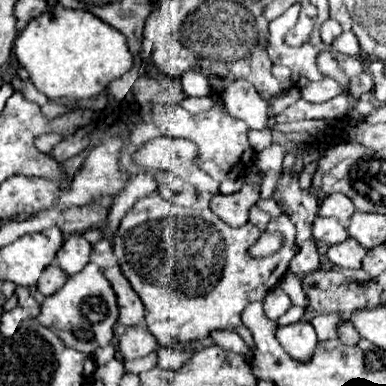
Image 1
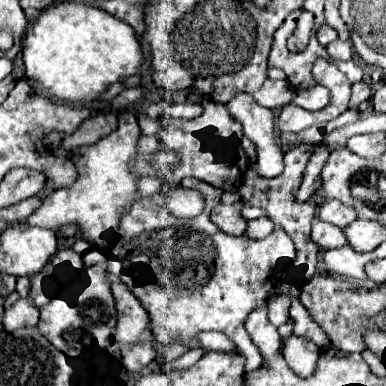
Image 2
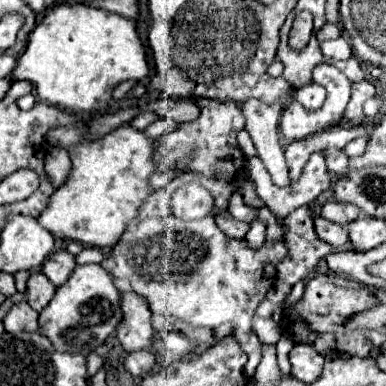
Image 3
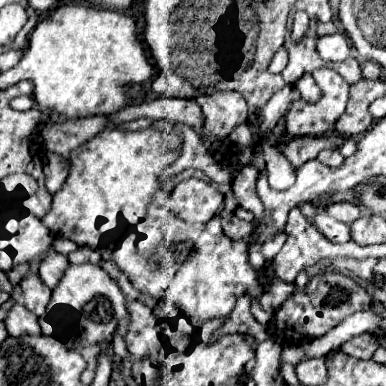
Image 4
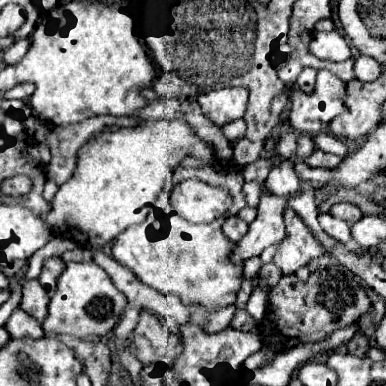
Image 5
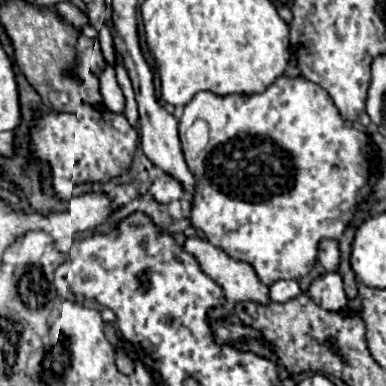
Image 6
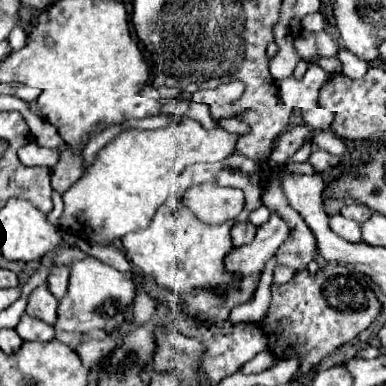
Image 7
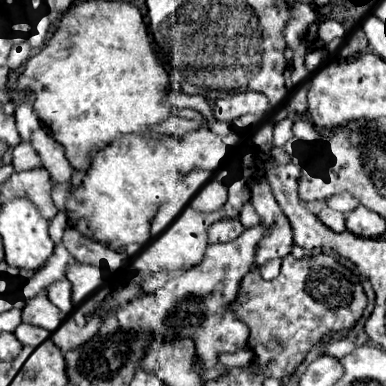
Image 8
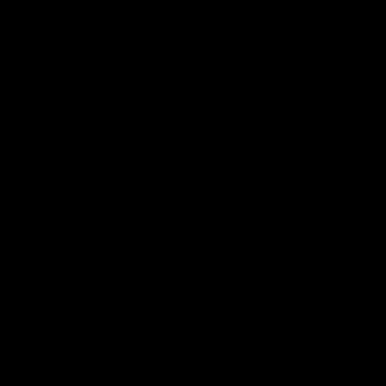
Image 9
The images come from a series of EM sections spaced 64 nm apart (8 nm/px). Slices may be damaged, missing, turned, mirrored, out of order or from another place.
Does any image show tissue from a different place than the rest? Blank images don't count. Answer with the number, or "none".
6

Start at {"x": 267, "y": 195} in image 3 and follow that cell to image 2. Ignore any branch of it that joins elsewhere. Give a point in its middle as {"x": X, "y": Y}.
{"x": 311, "y": 183}

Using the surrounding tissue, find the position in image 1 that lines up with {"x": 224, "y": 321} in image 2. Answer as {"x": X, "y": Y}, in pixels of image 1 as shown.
{"x": 227, "y": 313}

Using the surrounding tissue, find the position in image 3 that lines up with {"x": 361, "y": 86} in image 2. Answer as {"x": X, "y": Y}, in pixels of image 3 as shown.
{"x": 361, "y": 86}

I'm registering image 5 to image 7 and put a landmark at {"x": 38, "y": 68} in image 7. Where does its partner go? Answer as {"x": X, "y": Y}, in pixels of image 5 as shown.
{"x": 46, "y": 69}

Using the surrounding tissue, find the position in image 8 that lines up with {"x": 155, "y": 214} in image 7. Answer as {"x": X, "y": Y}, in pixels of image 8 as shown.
{"x": 157, "y": 221}

